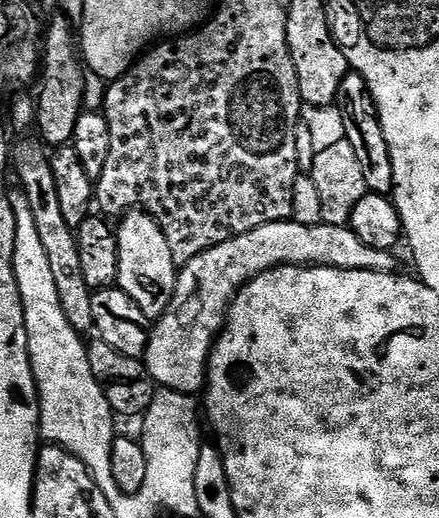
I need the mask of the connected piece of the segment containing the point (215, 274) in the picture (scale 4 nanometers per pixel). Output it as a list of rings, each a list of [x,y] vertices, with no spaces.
[[[291,219],[266,223],[238,235],[218,247],[202,251],[177,272],[170,307],[151,326],[152,334],[143,355],[143,363],[157,386],[196,395],[206,385],[208,358],[212,356],[216,338],[228,320],[228,308],[241,287],[259,273],[277,269],[279,265],[321,265],[331,269],[353,269],[391,273],[397,267],[387,249],[366,247],[348,225],[303,225]]]

